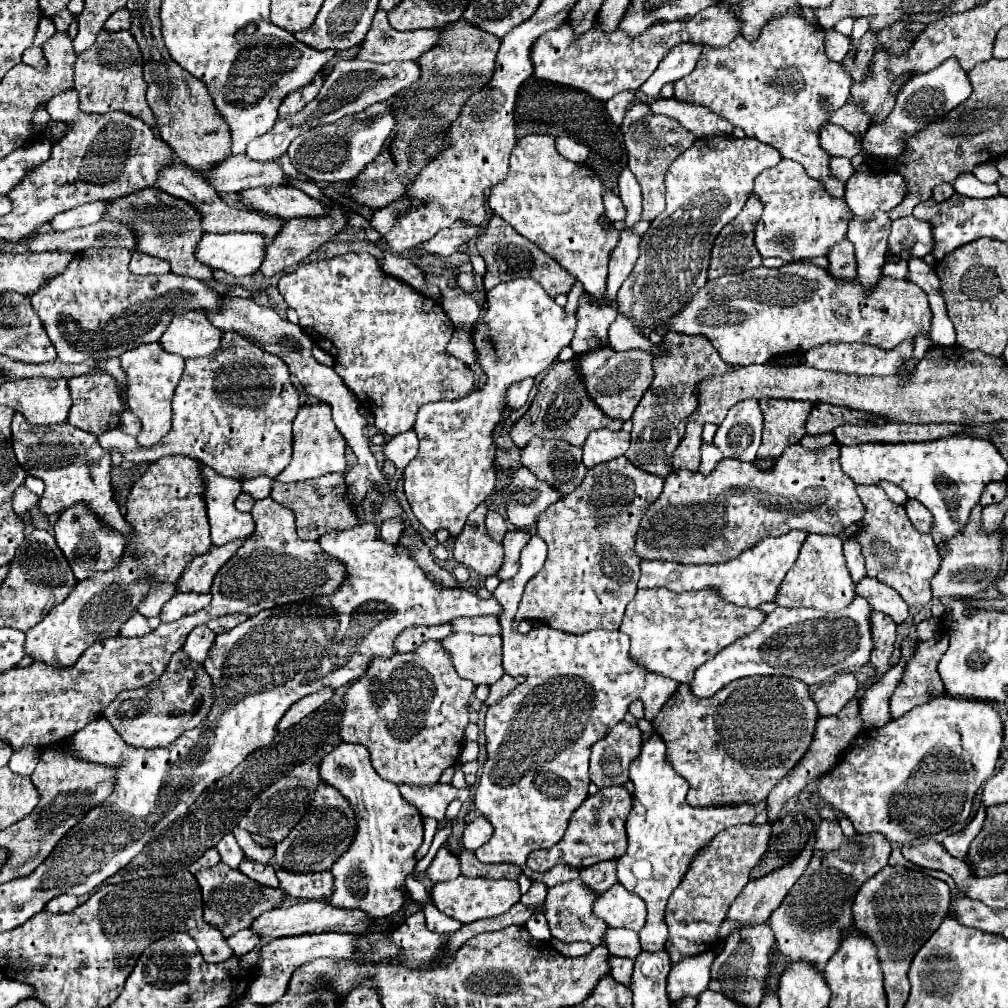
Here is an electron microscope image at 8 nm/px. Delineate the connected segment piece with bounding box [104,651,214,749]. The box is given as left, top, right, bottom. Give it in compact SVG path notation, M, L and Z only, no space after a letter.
M176 651L162 673L162 681L156 679L156 683L150 683L148 687L122 691L118 699L114 699L106 711L104 717L112 723L116 733L132 747L168 747L176 739L184 735L184 731L198 727L208 711L214 705L214 687L212 679L206 671L200 671L200 667L192 667L188 663L188 657L184 651Z

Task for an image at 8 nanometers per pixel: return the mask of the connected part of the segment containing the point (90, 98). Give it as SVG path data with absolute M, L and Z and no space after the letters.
M100 31L96 43L84 51L84 55L80 55L74 63L74 87L80 95L80 107L88 113L108 113L108 111L124 111L124 113L130 113L138 119L142 119L146 125L152 127L154 135L160 137L160 129L156 127L156 119L148 107L148 101L146 101L146 83L144 83L144 77L142 77L142 55L140 55L140 49L138 49L138 43L136 39L132 37L130 31L118 31L118 33L110 33L110 31Z

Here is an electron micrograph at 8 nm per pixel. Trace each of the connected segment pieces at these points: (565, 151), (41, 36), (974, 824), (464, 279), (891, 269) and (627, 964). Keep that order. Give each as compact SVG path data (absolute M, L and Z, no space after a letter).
M558 137L556 149L562 157L566 157L568 161L574 161L574 163L584 163L590 155L590 149L572 137Z
M44 17L42 21L40 21L40 31L36 33L36 47L42 47L52 35L56 35L58 33L58 29L54 27L54 23L48 19L48 17Z
M980 805L976 817L974 817L962 831L946 837L946 839L942 841L942 845L944 845L948 851L952 851L954 857L964 859L964 857L968 855L968 847L970 847L972 839L980 833L980 829L982 829L982 825L984 825L984 815L986 815L986 807Z
M460 273L456 281L458 281L458 285L460 285L464 291L476 291L476 289L482 291L482 287L476 285L476 279L474 279L470 273Z
M898 261L898 263L884 263L882 273L897 280L905 280L908 277L908 263Z
M610 957L610 963L612 963L612 971L610 971L610 975L612 975L618 983L630 987L630 985L632 985L634 961L632 961L632 959L616 959L616 957Z

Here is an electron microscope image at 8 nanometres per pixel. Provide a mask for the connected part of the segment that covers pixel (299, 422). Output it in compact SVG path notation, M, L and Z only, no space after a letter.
M326 403L302 405L293 421L292 431L292 459L290 465L276 477L276 481L280 481L280 483L306 481L306 479L316 479L316 477L326 475L326 473L346 469L346 459L344 459L346 441L344 441L344 435L340 435L336 425L332 423L332 413L330 413L330 407Z

